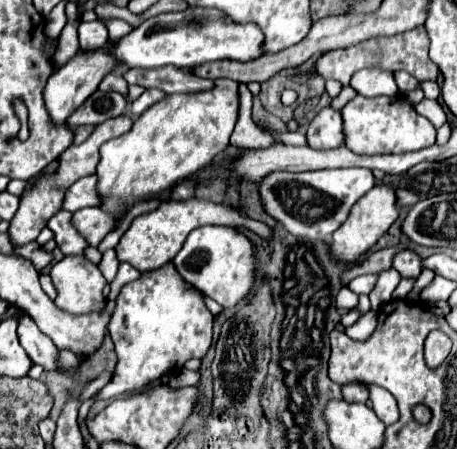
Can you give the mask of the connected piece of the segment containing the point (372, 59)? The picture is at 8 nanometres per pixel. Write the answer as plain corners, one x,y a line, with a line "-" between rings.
418,26
418,30
410,30
406,34
396,34
393,36
382,36
382,38
370,38
366,42
348,46
348,48
338,48
332,52
326,52
318,58
316,70
322,78
332,78
342,84
350,84
350,78
354,72
362,68
380,68
388,72
408,72
416,80
436,80
440,76
438,66
428,58
428,36
424,26

